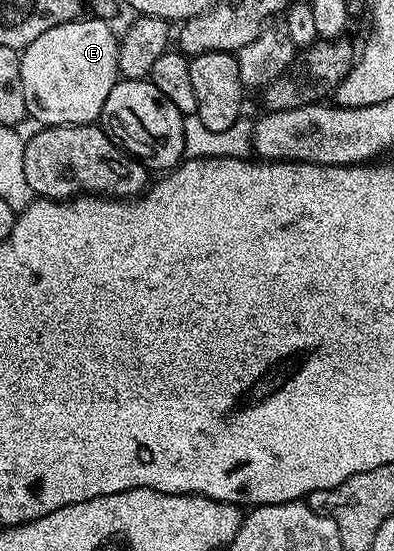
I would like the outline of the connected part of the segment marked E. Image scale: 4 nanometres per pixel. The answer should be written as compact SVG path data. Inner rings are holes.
M88 16L87 21L84 19L76 19L69 23L61 23L57 27L49 27L49 31L45 31L45 35L37 35L37 39L33 39L33 43L29 43L21 50L21 83L25 86L25 107L27 108L28 118L40 126L49 125L89 125L98 122L103 115L105 107L105 99L109 99L109 91L113 91L115 82L120 80L119 76L119 37L117 33L111 30L112 26L105 21L99 21L93 16Z

